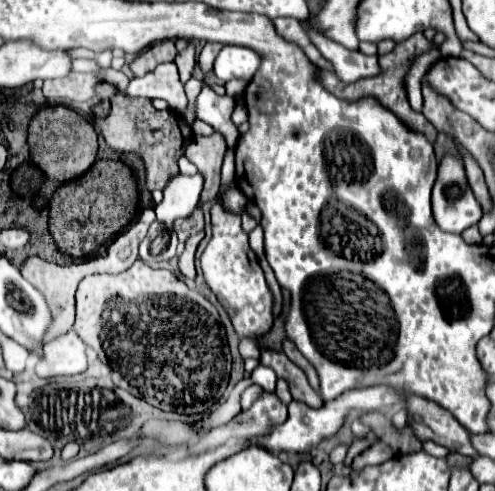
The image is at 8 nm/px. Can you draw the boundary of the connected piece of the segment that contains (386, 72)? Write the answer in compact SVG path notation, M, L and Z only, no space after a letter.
M415 33L413 37L409 37L409 39L401 41L399 45L395 45L395 49L393 49L391 53L379 57L381 73L375 75L375 77L365 77L365 79L359 79L359 81L355 81L355 83L343 83L333 71L323 69L323 71L321 71L321 79L323 79L325 87L327 87L331 93L335 93L337 97L341 97L341 99L361 99L361 97L369 97L369 95L371 95L371 97L377 97L377 99L381 101L381 105L385 105L387 109L391 109L391 111L393 111L397 117L401 117L401 121L405 121L409 127L413 127L413 129L425 133L427 139L431 143L434 143L437 138L437 129L435 129L432 123L429 123L421 113L415 113L415 111L411 109L411 105L409 105L409 101L407 101L407 91L405 91L405 77L407 77L407 73L409 73L413 61L415 61L421 53L431 51L431 49L435 49L435 43L433 43L433 41L427 41L427 39L423 37L423 33Z

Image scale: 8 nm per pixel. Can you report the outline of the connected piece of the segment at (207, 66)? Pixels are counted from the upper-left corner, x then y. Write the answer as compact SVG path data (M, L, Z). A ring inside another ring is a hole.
M207 43L207 45L203 47L203 51L201 51L201 55L199 55L199 61L197 61L203 73L209 73L209 71L211 71L213 61L215 61L215 57L217 57L217 53L219 53L221 47L223 47L221 43Z

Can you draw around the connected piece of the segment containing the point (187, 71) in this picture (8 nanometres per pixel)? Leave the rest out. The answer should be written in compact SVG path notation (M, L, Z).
M187 41L187 47L177 53L175 63L177 63L177 67L179 67L181 83L189 81L189 79L191 79L191 71L193 71L193 67L195 67L195 45L193 45L191 41Z

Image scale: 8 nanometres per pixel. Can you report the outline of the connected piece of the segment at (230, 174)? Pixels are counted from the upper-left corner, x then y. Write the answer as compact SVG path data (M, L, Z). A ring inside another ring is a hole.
M227 149L223 159L223 169L221 169L221 183L233 181L233 179L235 179L235 149Z

